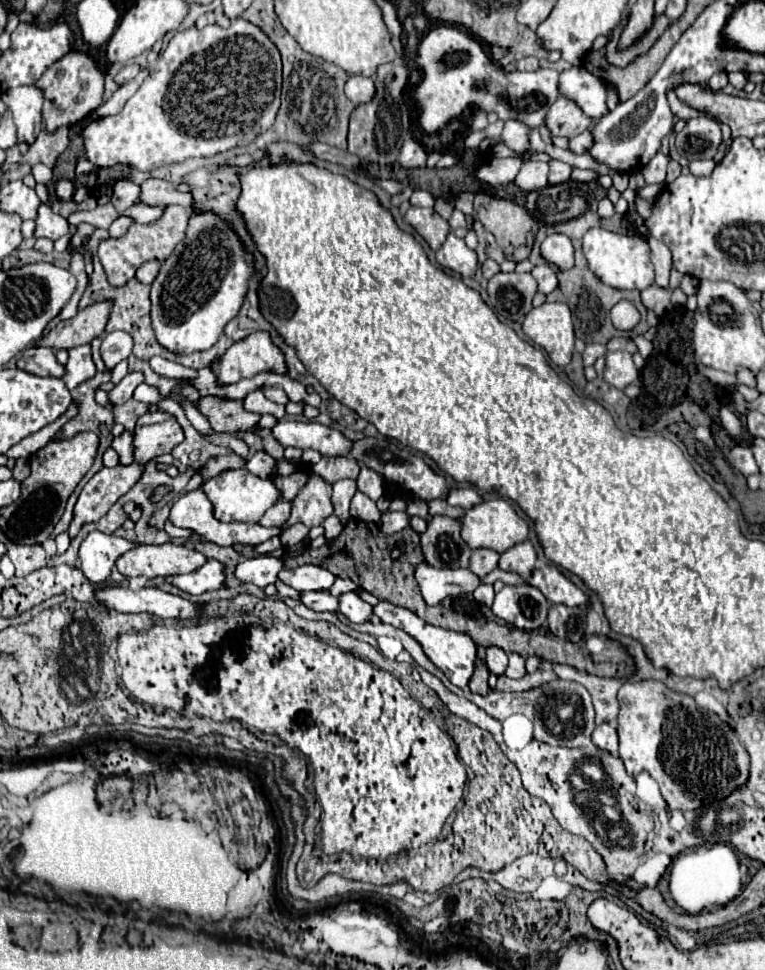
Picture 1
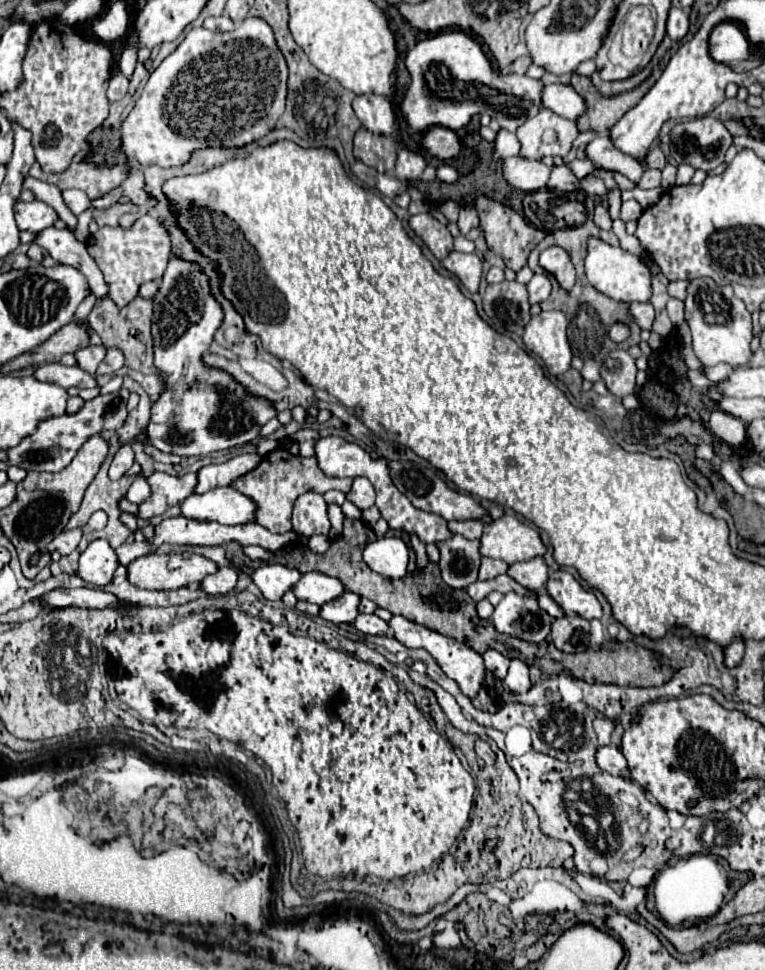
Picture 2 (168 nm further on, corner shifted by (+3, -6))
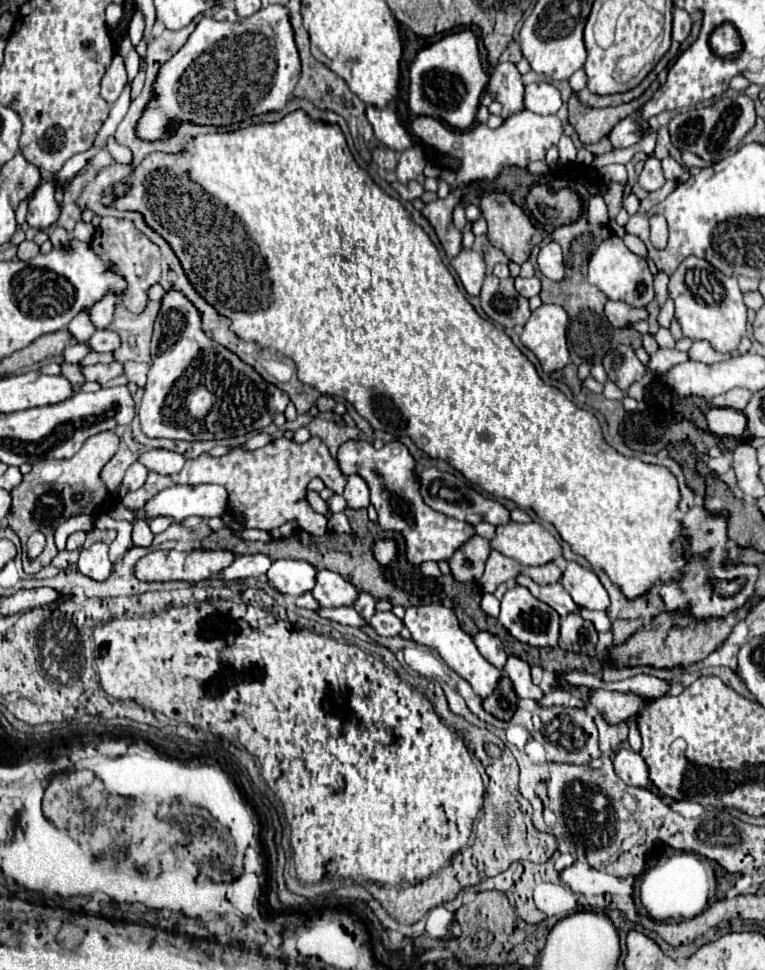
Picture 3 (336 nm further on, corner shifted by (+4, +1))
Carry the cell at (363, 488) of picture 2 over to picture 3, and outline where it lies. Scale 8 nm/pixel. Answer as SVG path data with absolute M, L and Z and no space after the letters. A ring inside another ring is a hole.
M357 474L347 478L347 486L345 486L343 496L345 496L349 508L353 508L353 510L369 506L369 486Z

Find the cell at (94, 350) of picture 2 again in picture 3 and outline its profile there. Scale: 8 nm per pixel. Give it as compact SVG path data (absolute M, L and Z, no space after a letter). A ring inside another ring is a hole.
M97 330L87 342L85 346L89 346L93 352L113 352L119 346L119 336L111 330Z

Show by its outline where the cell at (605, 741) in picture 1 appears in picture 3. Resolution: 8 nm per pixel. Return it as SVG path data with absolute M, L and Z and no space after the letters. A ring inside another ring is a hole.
M619 750L611 756L615 774L631 786L649 786L649 776L647 776L647 766L643 762L643 758L639 756L639 752L633 750Z

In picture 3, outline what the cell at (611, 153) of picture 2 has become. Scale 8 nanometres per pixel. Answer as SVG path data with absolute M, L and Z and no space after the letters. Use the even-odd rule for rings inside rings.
M627 116L625 120L621 120L621 122L613 128L613 132L609 132L607 138L611 140L613 148L627 148L627 146L639 142L641 130L647 128L647 122L643 122L641 126L637 126L637 124L635 124L635 118L637 118L637 116Z

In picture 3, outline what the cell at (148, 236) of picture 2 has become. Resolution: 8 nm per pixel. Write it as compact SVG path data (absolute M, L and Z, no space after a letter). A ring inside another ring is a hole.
M101 218L99 228L93 234L91 248L101 260L111 262L113 272L127 282L125 292L121 292L121 304L131 310L133 314L143 312L147 302L147 288L157 284L161 278L161 252L159 246L153 244L143 232L139 232L131 220L117 220L117 218Z

